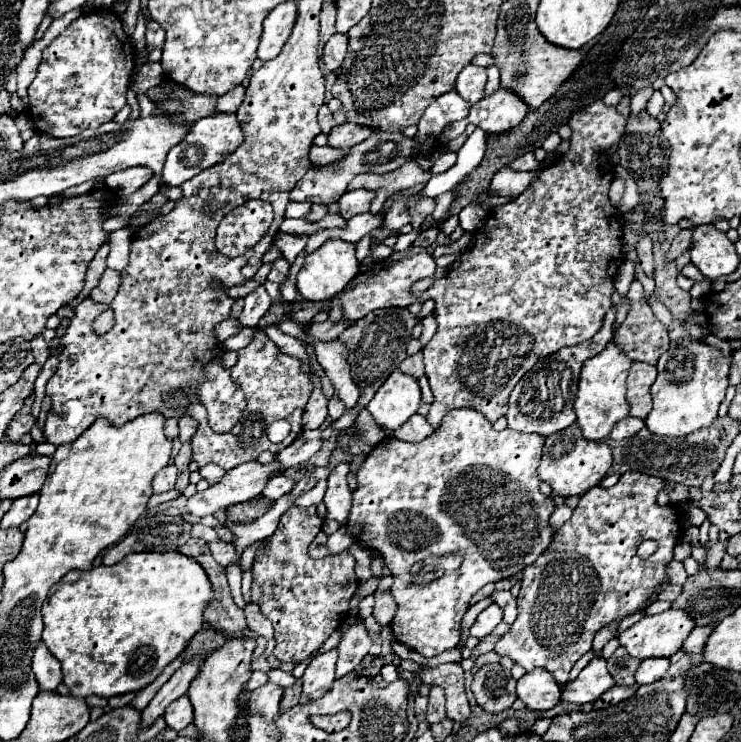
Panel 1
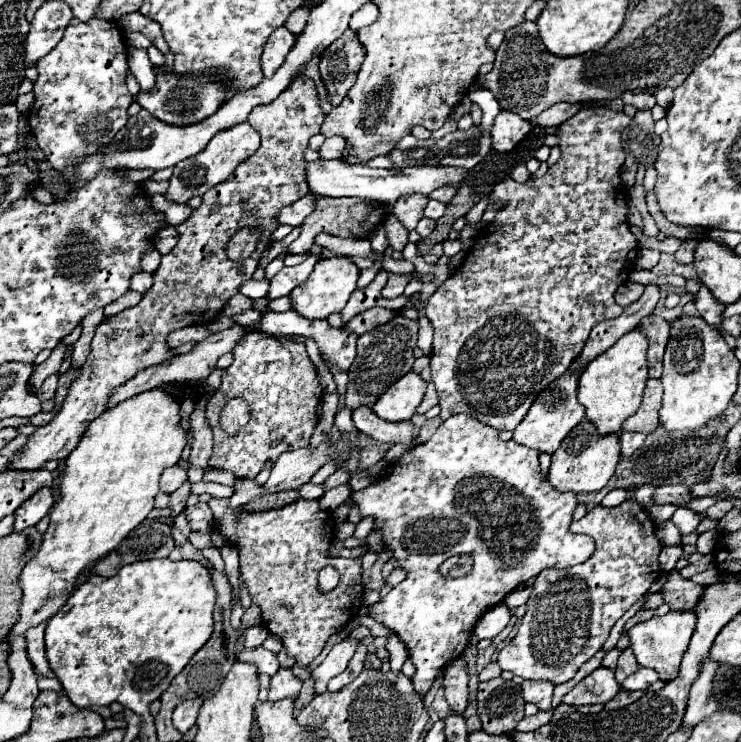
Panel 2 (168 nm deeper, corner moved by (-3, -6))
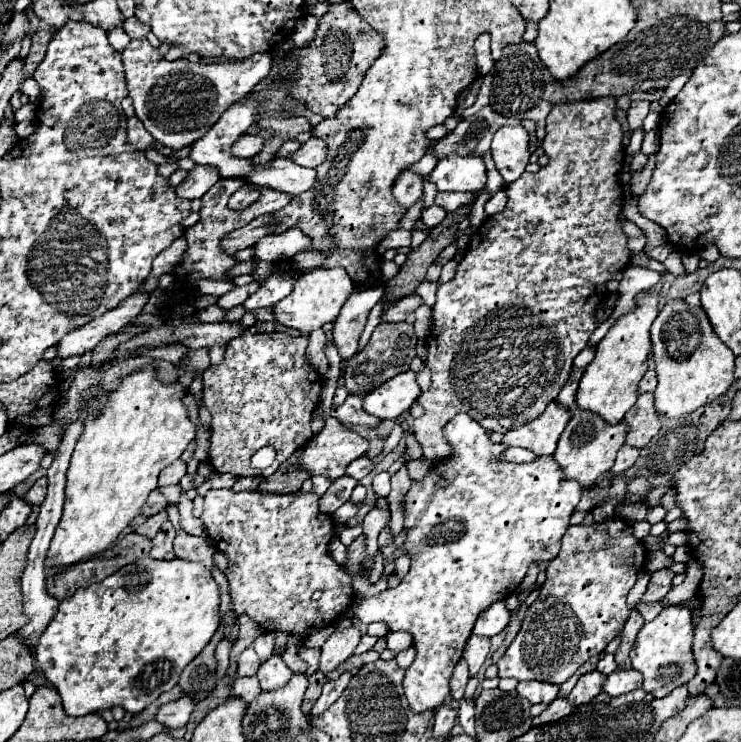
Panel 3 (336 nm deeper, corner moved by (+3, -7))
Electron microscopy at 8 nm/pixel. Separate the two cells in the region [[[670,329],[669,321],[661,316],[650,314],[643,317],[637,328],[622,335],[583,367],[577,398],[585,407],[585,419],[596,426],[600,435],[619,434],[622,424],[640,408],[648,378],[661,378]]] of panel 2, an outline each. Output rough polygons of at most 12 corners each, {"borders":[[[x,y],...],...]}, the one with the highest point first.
{"borders":[[[643,317],[637,329],[648,340],[649,378],[661,378],[671,326]],[[635,328],[583,367],[577,398],[619,434],[649,378]]]}

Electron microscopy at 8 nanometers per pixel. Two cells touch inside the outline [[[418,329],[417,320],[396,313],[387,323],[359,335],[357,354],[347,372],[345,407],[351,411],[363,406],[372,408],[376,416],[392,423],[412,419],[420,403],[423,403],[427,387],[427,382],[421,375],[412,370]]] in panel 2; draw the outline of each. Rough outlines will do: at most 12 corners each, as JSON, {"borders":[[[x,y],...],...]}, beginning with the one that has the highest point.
{"borders":[[[395,314],[357,339],[345,407],[371,408],[412,370],[418,321]],[[414,371],[379,397],[372,411],[385,421],[410,421],[427,382]]]}

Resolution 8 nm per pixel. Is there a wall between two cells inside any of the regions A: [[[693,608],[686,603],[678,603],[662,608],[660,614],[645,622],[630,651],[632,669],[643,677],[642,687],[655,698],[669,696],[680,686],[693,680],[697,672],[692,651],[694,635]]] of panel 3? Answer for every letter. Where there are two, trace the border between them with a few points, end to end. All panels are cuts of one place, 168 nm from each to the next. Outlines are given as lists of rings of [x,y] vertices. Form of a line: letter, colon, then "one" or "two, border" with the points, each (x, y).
A: one

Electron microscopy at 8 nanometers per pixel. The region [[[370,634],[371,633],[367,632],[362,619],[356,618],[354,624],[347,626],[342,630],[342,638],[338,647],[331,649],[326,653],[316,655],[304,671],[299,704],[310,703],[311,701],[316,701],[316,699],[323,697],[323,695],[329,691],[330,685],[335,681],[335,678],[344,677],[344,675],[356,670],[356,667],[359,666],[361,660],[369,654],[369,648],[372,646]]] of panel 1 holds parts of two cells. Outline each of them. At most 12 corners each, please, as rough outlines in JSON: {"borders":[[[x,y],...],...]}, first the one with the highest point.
{"borders":[[[361,618],[342,630],[336,678],[356,670],[372,641]],[[337,649],[316,655],[299,704],[316,701],[336,678]]]}

